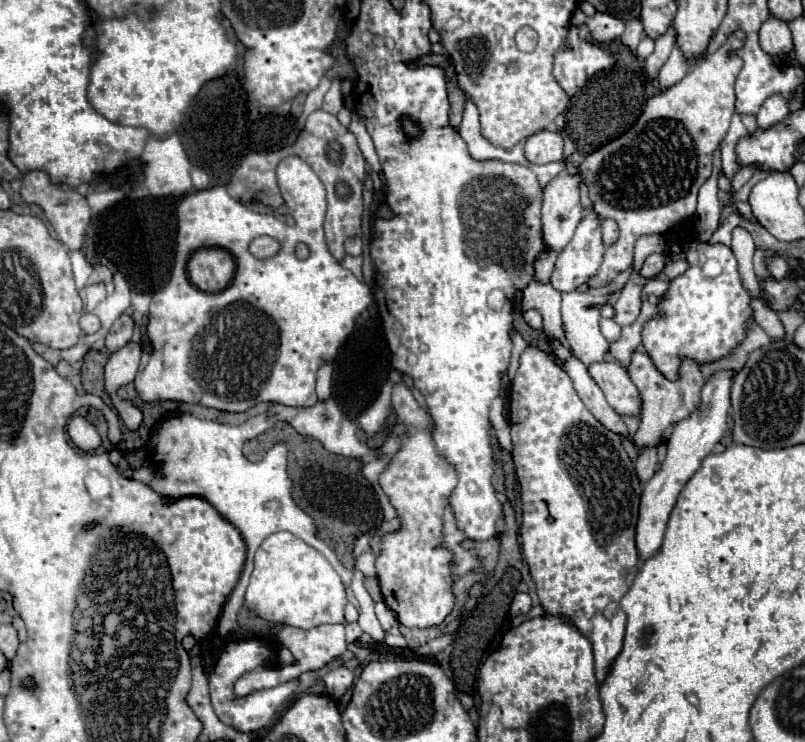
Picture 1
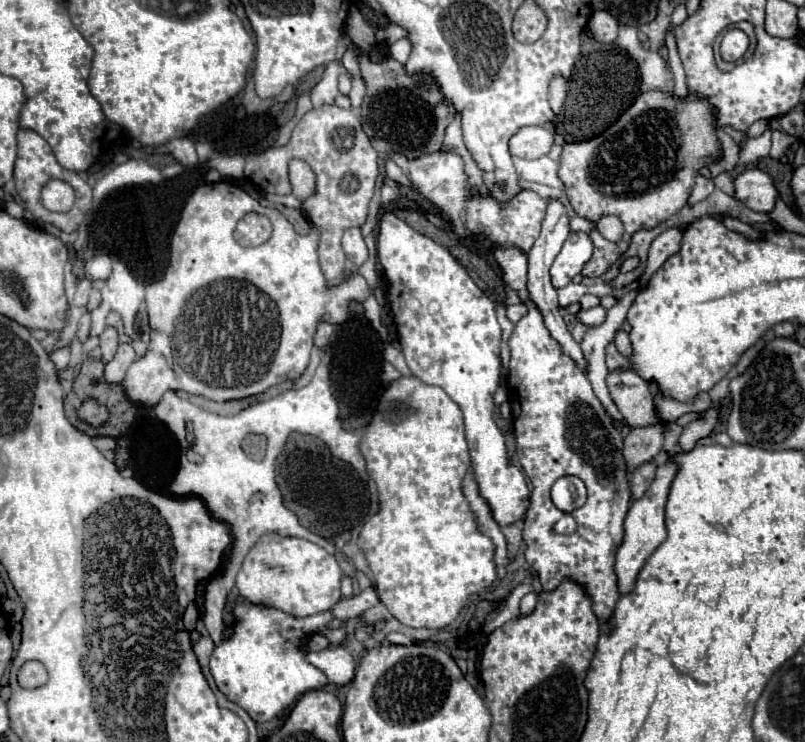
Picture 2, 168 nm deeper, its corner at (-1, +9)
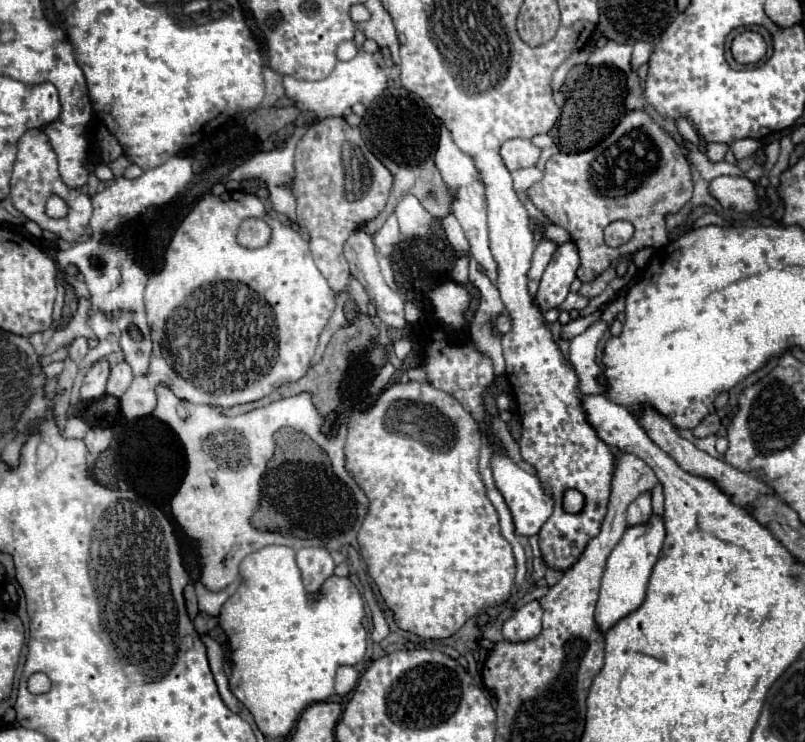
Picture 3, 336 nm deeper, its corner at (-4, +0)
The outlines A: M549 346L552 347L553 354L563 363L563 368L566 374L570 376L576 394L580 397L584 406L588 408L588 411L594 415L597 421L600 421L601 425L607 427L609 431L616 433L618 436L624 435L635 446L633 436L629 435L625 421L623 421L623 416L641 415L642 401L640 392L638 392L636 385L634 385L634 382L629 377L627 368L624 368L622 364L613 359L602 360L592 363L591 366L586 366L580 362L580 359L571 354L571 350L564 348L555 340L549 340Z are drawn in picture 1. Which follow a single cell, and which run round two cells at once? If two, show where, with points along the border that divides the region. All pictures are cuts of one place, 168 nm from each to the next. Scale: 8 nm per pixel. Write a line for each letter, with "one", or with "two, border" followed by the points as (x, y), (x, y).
A: two, border (587, 366), (587, 372), (602, 391), (607, 402), (622, 416)

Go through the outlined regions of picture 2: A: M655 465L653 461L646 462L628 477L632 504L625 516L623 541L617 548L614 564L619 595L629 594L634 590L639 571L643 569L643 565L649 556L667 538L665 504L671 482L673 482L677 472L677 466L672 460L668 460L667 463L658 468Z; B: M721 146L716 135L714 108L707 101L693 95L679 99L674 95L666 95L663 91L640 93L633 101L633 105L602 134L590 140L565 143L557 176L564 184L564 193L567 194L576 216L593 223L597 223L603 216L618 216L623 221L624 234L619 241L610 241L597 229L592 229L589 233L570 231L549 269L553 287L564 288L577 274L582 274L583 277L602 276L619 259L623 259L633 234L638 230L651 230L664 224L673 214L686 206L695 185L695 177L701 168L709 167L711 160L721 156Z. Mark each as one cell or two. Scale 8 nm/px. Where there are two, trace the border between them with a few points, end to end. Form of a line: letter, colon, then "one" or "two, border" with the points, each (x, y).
A: two, border (656, 467), (655, 475), (649, 487), (641, 497), (632, 501)
B: two, border (588, 233), (588, 238), (592, 243), (592, 251), (590, 257), (582, 266), (580, 273)

